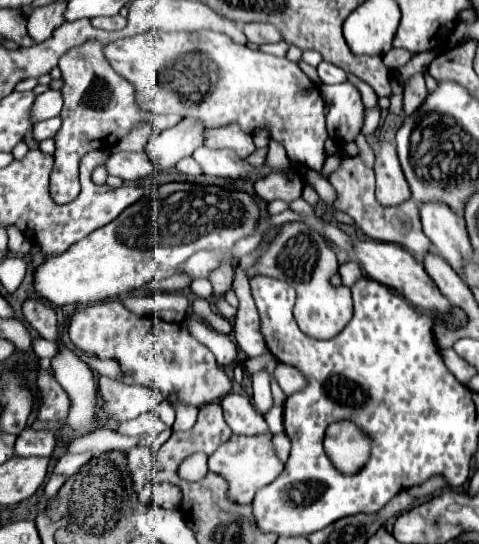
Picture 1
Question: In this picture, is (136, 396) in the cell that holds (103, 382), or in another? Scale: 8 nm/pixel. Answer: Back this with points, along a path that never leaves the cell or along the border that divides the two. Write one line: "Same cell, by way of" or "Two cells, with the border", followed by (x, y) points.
Same cell, by way of (120, 395)

